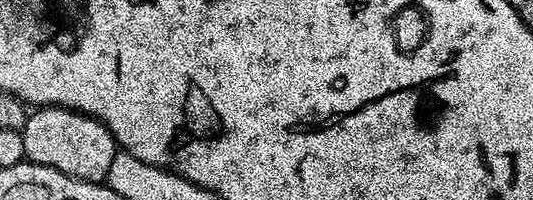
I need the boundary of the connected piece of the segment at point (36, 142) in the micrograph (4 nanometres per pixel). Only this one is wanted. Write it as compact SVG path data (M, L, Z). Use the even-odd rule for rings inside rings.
M57 105L34 108L26 116L21 134L26 161L55 167L63 171L63 175L80 181L104 182L111 159L119 152L117 141L102 121L76 113L74 109L60 109Z

